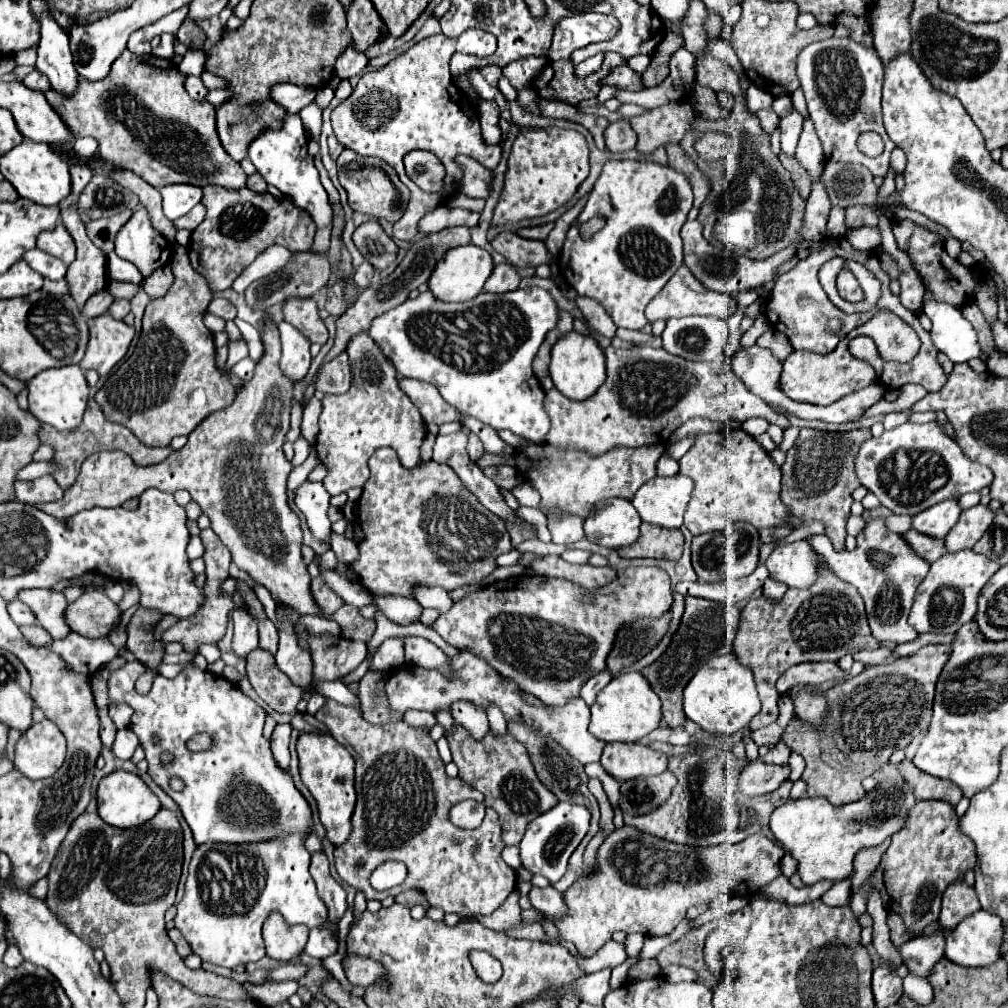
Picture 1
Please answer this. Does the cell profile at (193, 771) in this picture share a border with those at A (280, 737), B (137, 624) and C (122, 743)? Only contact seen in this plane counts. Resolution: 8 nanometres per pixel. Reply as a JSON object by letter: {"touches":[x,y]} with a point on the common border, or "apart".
{"A":{"touches":[273,758]},"B":{"touches":[142,665]},"C":{"touches":[134,734]}}

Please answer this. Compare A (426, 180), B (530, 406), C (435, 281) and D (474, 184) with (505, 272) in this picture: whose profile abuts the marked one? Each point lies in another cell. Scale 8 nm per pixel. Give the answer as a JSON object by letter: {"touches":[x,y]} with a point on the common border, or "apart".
{"A":"apart","B":{"touches":[501,293]},"C":{"touches":[487,279]},"D":"apart"}

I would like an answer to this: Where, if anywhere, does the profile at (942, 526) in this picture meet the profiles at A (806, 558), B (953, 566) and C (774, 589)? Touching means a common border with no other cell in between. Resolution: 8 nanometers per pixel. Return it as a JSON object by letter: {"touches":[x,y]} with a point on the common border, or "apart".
{"A":"apart","B":"apart","C":"apart"}

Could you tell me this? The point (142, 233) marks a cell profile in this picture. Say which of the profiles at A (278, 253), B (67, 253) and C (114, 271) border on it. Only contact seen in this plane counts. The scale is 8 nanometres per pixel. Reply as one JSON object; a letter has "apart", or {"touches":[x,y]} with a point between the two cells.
{"A":"apart","B":"apart","C":{"touches":[130,263]}}

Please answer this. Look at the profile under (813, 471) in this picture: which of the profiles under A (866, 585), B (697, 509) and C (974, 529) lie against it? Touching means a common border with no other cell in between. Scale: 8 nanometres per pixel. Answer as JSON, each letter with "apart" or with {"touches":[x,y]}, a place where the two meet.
{"A":{"touches":[833,545]},"B":{"touches":[783,501]},"C":"apart"}

